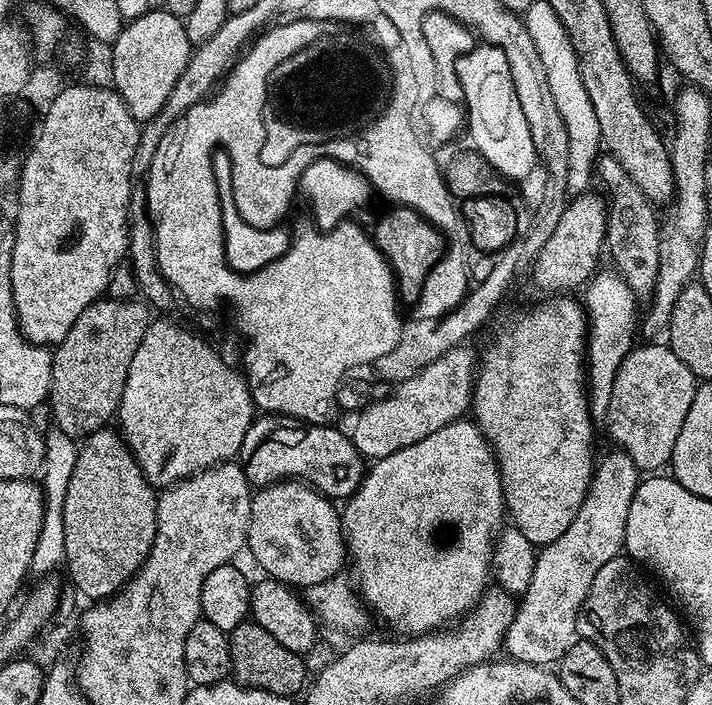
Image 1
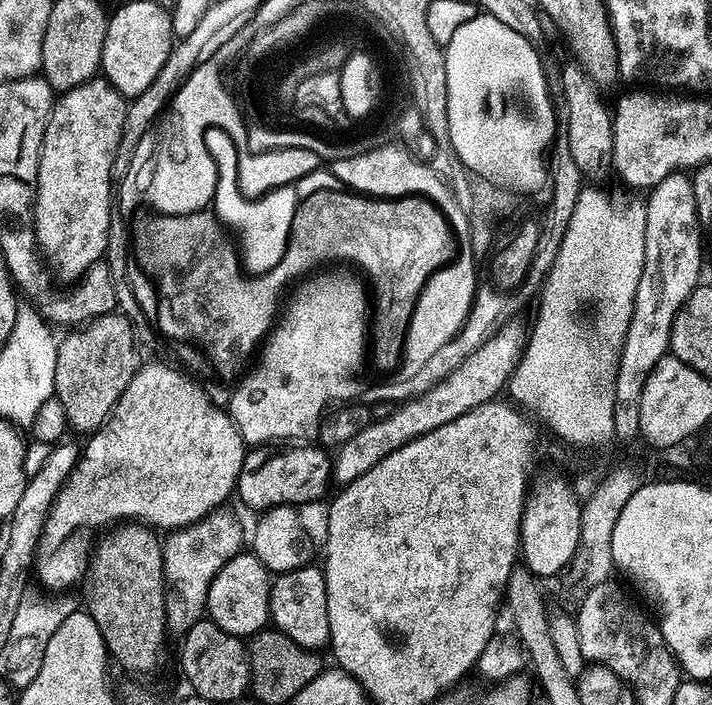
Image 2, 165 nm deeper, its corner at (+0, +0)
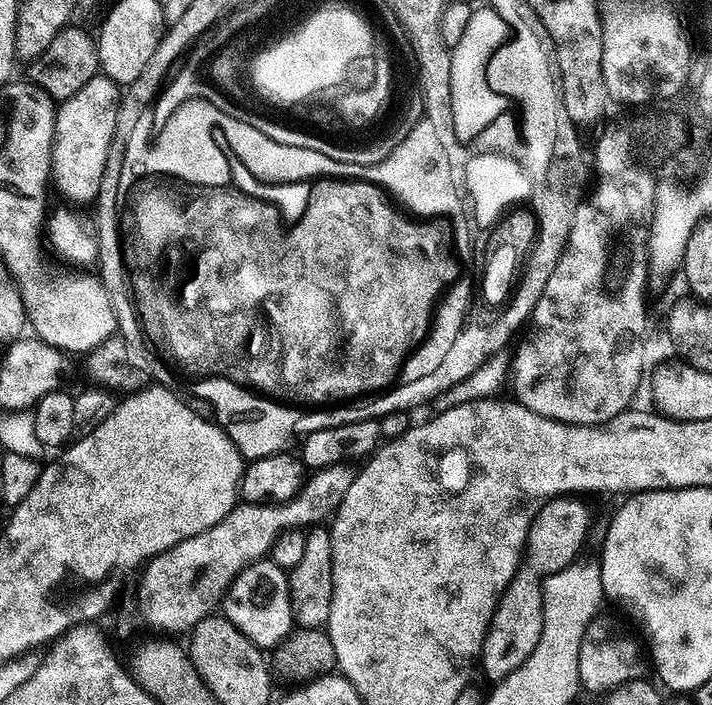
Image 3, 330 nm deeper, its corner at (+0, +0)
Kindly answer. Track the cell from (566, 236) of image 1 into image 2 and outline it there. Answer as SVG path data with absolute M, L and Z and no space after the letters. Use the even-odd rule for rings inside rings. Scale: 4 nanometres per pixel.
M516 318L501 323L487 337L485 344L481 343L461 364L449 374L447 380L434 385L428 392L415 396L413 400L403 401L395 415L382 421L372 422L346 441L335 453L332 462L333 481L343 486L362 478L366 470L374 470L382 458L394 454L404 444L409 444L414 438L422 438L422 434L430 434L430 430L438 430L438 426L446 426L446 422L454 422L454 418L462 418L470 410L483 404L493 403L499 392L508 387L508 379L512 377L520 355L524 352L526 328L516 321Z

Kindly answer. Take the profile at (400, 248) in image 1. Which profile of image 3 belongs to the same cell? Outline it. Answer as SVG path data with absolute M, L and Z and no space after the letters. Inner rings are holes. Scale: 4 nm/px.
M320 184L320 188L312 192L312 204L308 204L308 216L300 220L300 228L296 228L296 232L288 232L288 236L283 238L278 234L278 221L276 216L272 216L272 208L264 208L264 204L252 204L252 200L244 200L243 197L224 195L212 197L212 200L201 205L204 211L196 211L194 216L190 210L180 209L165 192L148 188L140 191L136 217L131 215L131 224L128 225L128 243L122 246L140 326L144 329L149 345L173 369L181 368L189 372L192 378L224 376L235 384L243 384L245 388L275 401L305 400L308 406L332 406L337 402L353 401L391 388L397 383L416 345L427 336L440 297L461 275L452 257L454 235L450 219L413 218L407 211L397 207L384 189L368 188L368 184ZM372 256L396 256L396 268L372 268Z

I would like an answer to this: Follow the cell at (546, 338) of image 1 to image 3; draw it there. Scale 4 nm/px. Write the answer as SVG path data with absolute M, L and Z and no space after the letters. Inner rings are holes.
M572 494L555 496L545 502L532 519L521 566L494 610L494 618L478 657L478 668L484 671L489 682L506 678L506 674L518 670L518 666L534 654L534 646L538 646L538 638L542 638L544 577L562 570L577 559L581 555L580 547L588 536L588 508L580 500L583 499Z

